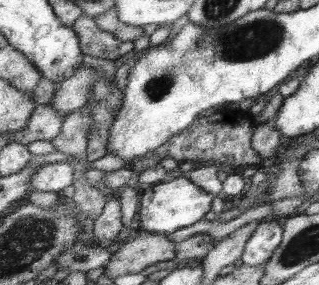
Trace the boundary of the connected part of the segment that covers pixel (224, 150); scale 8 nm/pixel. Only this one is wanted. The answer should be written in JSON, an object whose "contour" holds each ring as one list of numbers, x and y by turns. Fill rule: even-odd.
{"contour":[[240,111,238,118,234,118,234,122,224,120,220,117,197,118,187,130,170,138,168,142,165,142,164,146,160,146,143,157,133,160,132,169,141,172,147,168,158,166,160,160,164,160,164,157,173,158,178,163,183,162,183,160,190,160,192,162,208,162,208,160,211,160,214,164,224,162,232,164,232,166,244,167,261,164,264,158,253,147,253,136,256,125,254,116,248,111],[242,114,246,114,246,116,242,116]]}

